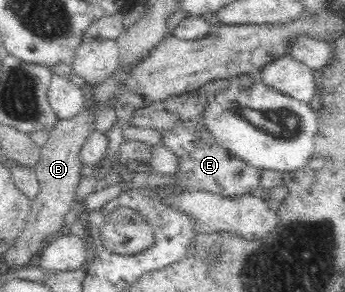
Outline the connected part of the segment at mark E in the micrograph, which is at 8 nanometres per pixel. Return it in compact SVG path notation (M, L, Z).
M194 91L179 97L159 100L149 105L137 107L130 119L133 125L157 129L163 132L163 143L170 147L180 157L179 172L189 176L189 181L177 186L199 186L223 195L249 193L251 189L259 188L259 170L245 161L237 159L231 152L217 145L206 131L200 130L200 138L195 138L198 125L192 121L196 113L202 108L207 98L203 93Z

